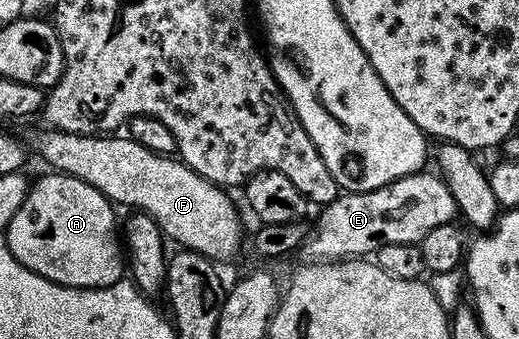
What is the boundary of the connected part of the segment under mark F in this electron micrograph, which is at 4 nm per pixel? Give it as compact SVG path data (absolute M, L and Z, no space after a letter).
M52 130L42 131L37 140L41 156L50 164L54 173L65 173L89 183L101 191L114 205L126 204L138 213L150 216L160 228L162 237L171 239L185 250L198 252L214 262L222 262L233 256L241 248L241 216L235 205L229 201L226 189L205 180L195 170L191 170L180 159L169 154L158 154L147 150L139 142L130 140L125 134L102 134L100 136L79 136Z

